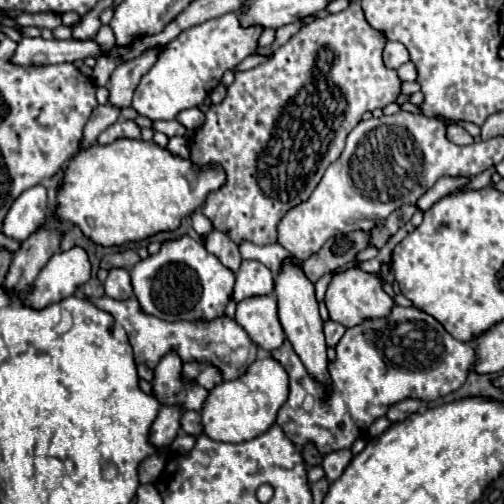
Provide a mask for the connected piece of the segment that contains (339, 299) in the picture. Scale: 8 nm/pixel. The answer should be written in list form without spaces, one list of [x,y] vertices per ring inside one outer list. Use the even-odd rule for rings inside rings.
[[[352,268],[352,270],[346,270],[344,274],[334,276],[334,280],[330,282],[328,292],[326,292],[326,306],[328,306],[328,314],[332,320],[344,324],[346,328],[352,328],[352,324],[360,324],[360,320],[386,316],[390,312],[390,308],[394,306],[394,302],[382,290],[378,276]]]

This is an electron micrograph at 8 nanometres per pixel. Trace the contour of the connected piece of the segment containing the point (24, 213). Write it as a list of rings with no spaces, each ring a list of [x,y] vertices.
[[[34,186],[24,190],[8,214],[4,216],[2,234],[14,240],[26,240],[30,234],[44,226],[48,212],[48,192],[44,186]]]

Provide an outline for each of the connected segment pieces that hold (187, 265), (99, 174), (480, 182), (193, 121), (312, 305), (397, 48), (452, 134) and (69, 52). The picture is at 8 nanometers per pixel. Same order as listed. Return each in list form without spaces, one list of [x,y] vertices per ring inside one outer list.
[[[180,236],[162,242],[156,254],[140,260],[132,270],[134,296],[144,312],[162,320],[212,320],[224,314],[226,304],[232,298],[234,272],[228,270],[214,254],[210,254],[200,242],[190,236]]]
[[[120,138],[112,144],[92,144],[88,148],[78,150],[68,166],[62,170],[62,180],[56,190],[56,216],[64,222],[76,224],[86,238],[100,246],[120,246],[124,242],[144,240],[162,230],[176,230],[182,218],[190,216],[190,212],[200,210],[198,206],[204,204],[208,192],[220,188],[224,184],[224,170],[222,168],[194,168],[192,184],[190,184],[190,160],[182,160],[172,156],[166,148],[156,146],[154,142],[144,140],[128,140]]]
[[[494,166],[487,168],[484,172],[484,176],[476,176],[467,185],[463,187],[463,190],[480,190],[490,184],[492,175],[496,172]]]
[[[197,107],[182,110],[182,112],[178,112],[178,116],[176,116],[176,120],[191,131],[200,129],[204,119],[204,113],[200,112]]]
[[[286,258],[282,262],[280,272],[274,276],[274,294],[278,300],[278,318],[284,328],[286,338],[292,342],[296,354],[300,356],[308,372],[316,380],[328,384],[328,372],[326,372],[328,356],[326,356],[326,342],[324,342],[324,332],[322,332],[322,318],[318,314],[318,302],[314,296],[314,284],[306,278],[304,270],[298,264]]]
[[[386,42],[386,46],[384,46],[384,64],[386,64],[386,68],[396,70],[404,62],[408,62],[408,50],[404,48],[404,44]]]
[[[450,124],[446,128],[446,138],[454,144],[472,144],[472,136],[462,128],[462,126],[456,126],[456,124]]]
[[[22,38],[18,42],[16,52],[10,62],[16,66],[32,66],[32,64],[60,64],[84,60],[86,56],[98,56],[100,48],[94,40],[76,42],[76,40],[44,40],[44,38]]]

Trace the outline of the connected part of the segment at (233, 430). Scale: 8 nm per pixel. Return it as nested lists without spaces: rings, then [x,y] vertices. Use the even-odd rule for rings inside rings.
[[[262,354],[248,366],[248,370],[240,378],[224,380],[208,392],[200,412],[204,434],[216,442],[252,440],[276,422],[276,412],[280,410],[280,404],[284,404],[286,398],[288,376],[284,376],[284,368],[280,368],[276,360],[268,360],[268,356]]]

